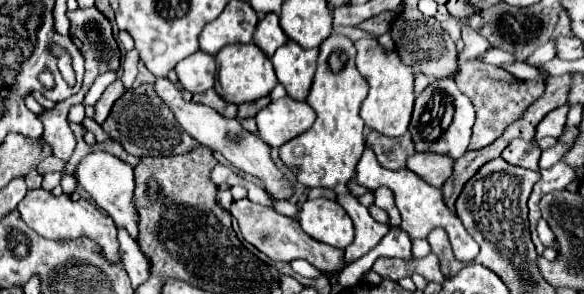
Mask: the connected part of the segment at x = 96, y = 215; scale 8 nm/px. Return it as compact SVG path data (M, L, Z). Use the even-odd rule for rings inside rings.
M31 190L27 192L27 196L19 202L17 206L17 212L21 216L21 220L33 228L37 234L41 234L43 238L51 238L51 240L57 240L57 242L63 242L63 240L75 240L79 236L89 236L93 238L99 246L101 246L101 252L105 254L105 258L109 262L119 262L119 240L117 240L117 228L113 224L113 220L103 214L93 202L87 202L87 200L77 200L73 202L67 194L61 194L61 196L53 196L51 192L47 190Z

